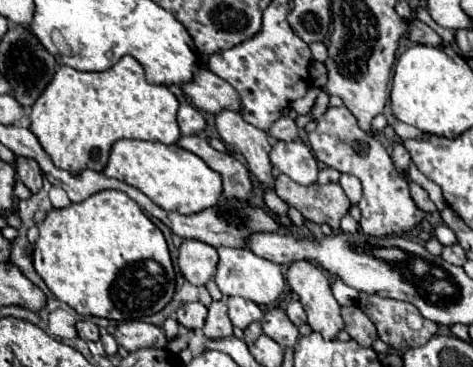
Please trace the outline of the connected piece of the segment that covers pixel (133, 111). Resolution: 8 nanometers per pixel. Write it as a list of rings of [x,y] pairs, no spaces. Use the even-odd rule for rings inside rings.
[[[126,55],[126,57],[122,57],[116,65],[112,65],[110,69],[106,69],[106,71],[102,71],[102,73],[96,73],[96,71],[78,71],[78,69],[74,69],[74,67],[62,65],[62,67],[56,71],[54,79],[50,81],[50,85],[44,89],[44,93],[38,97],[38,101],[32,105],[32,111],[30,111],[30,121],[32,121],[32,125],[30,125],[30,129],[32,129],[32,133],[38,137],[38,141],[42,143],[44,151],[52,157],[54,165],[76,175],[76,173],[80,173],[82,169],[102,171],[102,169],[106,167],[106,161],[108,161],[108,155],[110,155],[110,147],[112,147],[112,143],[118,141],[118,139],[144,139],[144,141],[160,141],[160,143],[168,143],[168,145],[170,145],[170,143],[176,143],[178,137],[182,137],[182,133],[180,133],[180,129],[178,129],[178,121],[176,121],[178,107],[180,107],[180,103],[178,103],[176,95],[174,95],[166,85],[152,85],[152,83],[148,83],[146,77],[144,77],[144,67],[142,67],[134,57]]]

